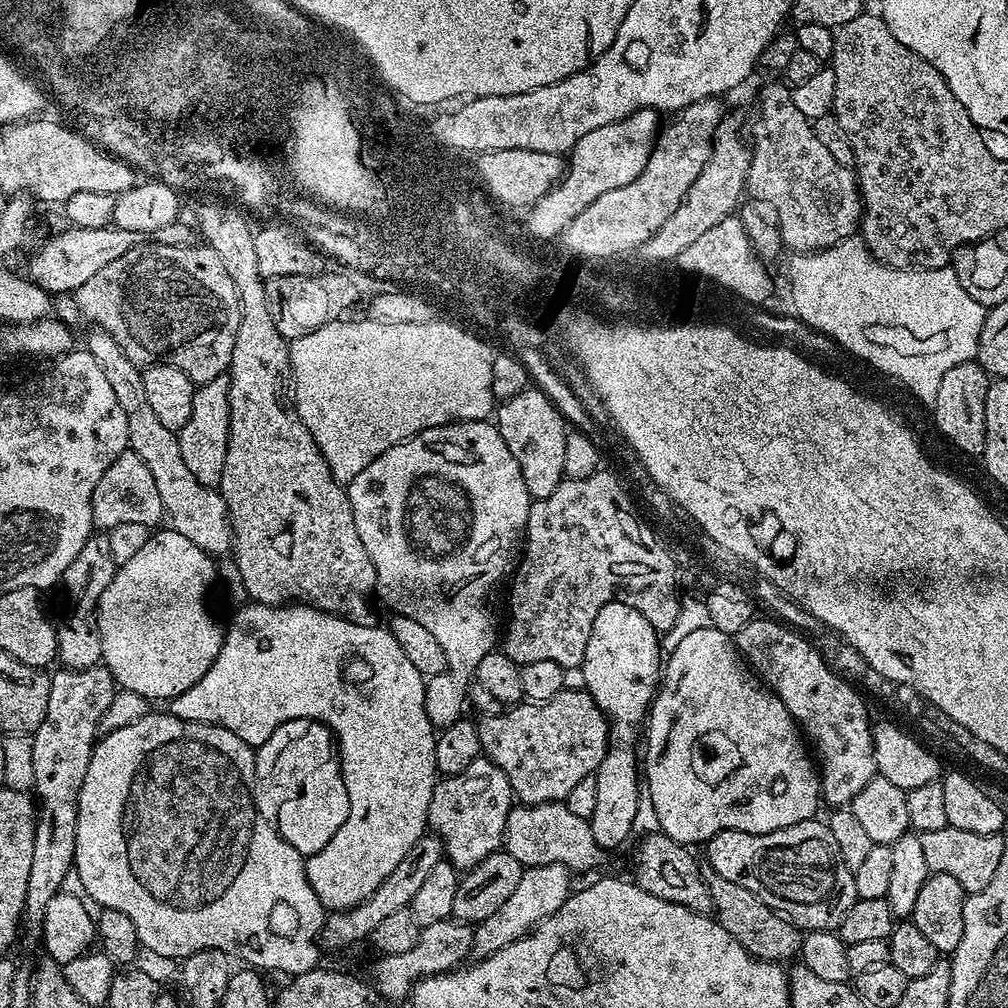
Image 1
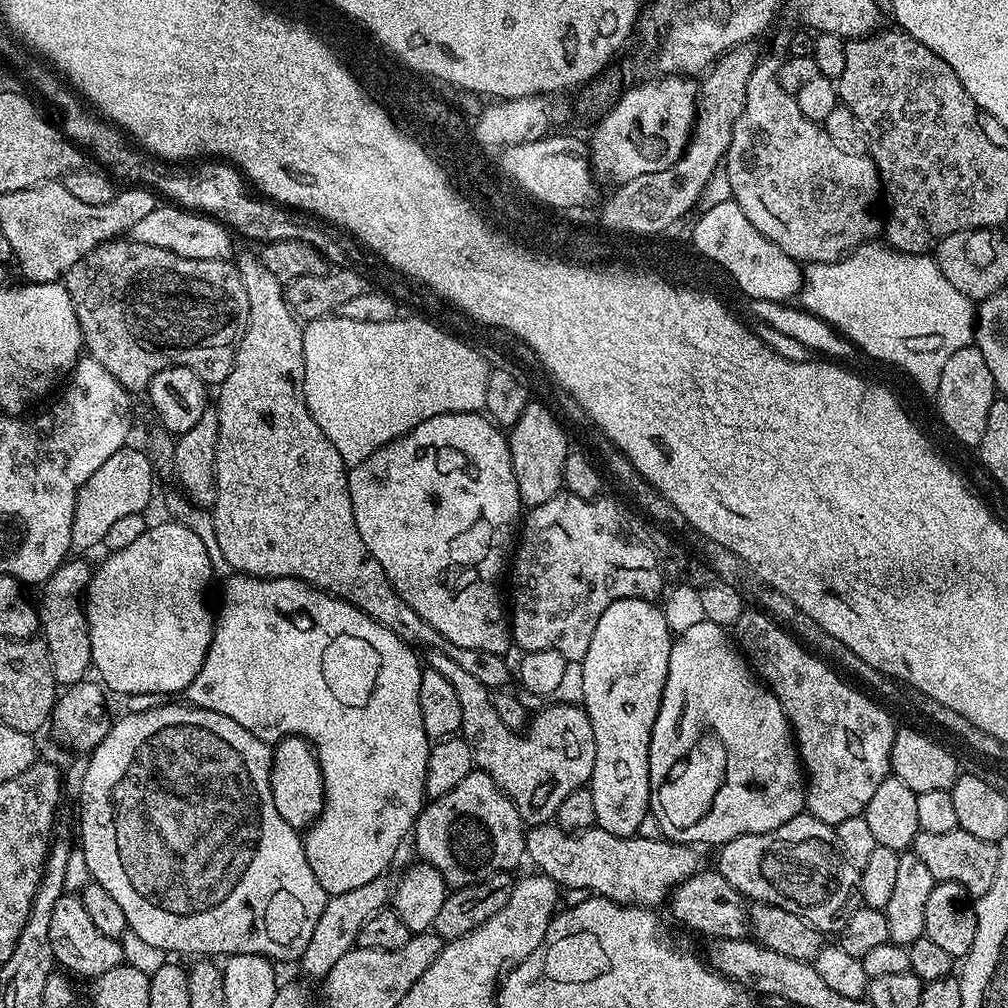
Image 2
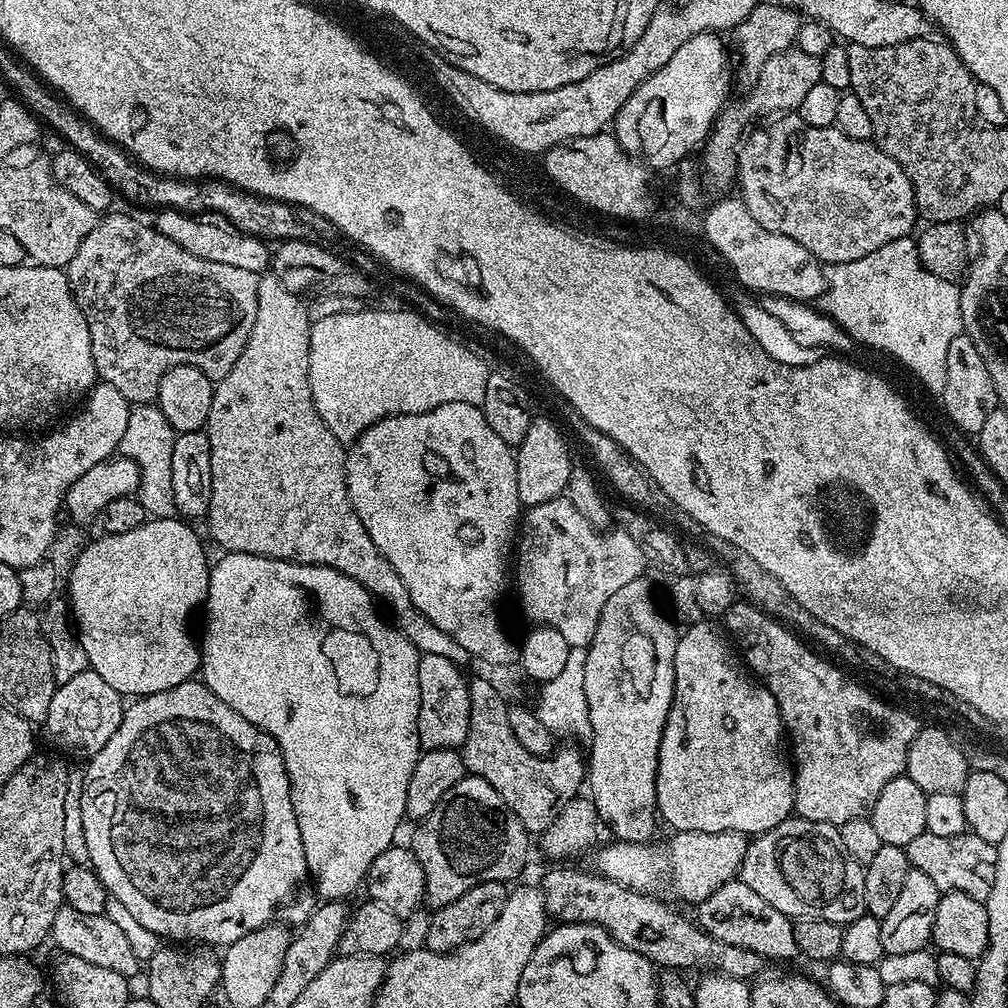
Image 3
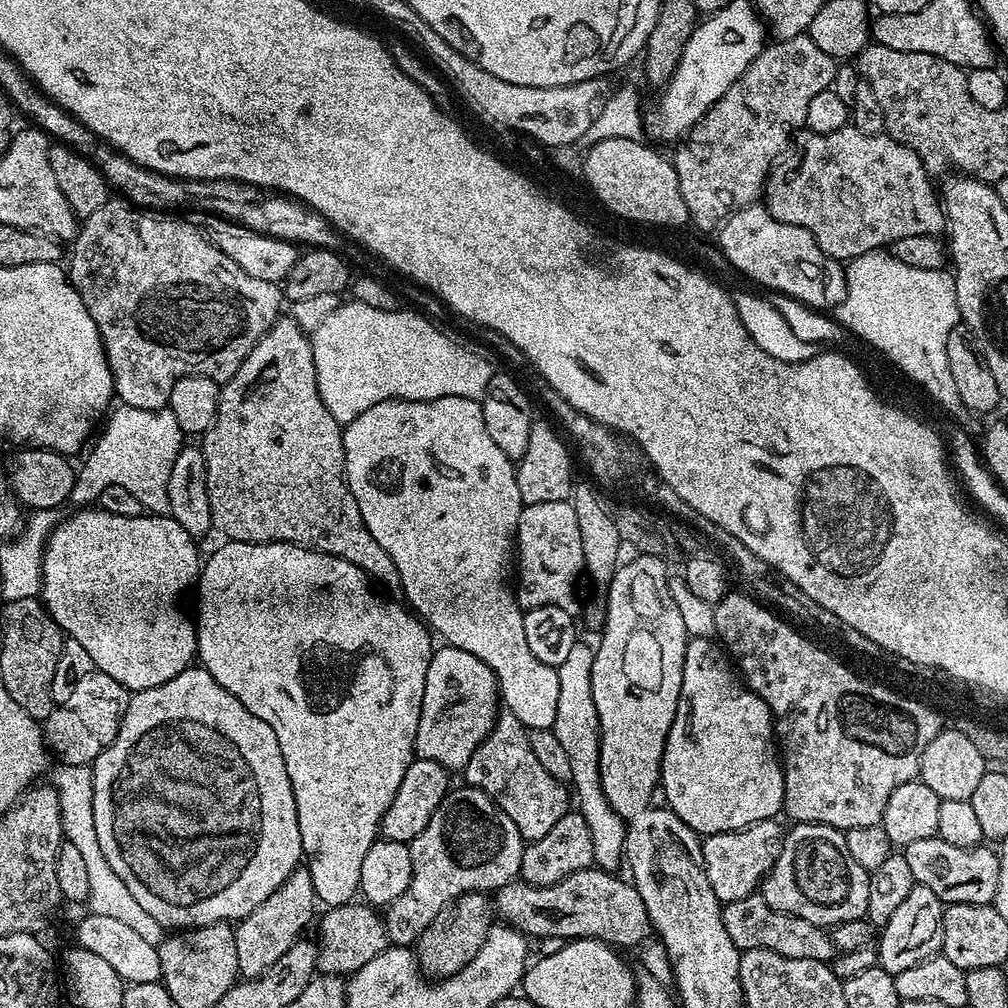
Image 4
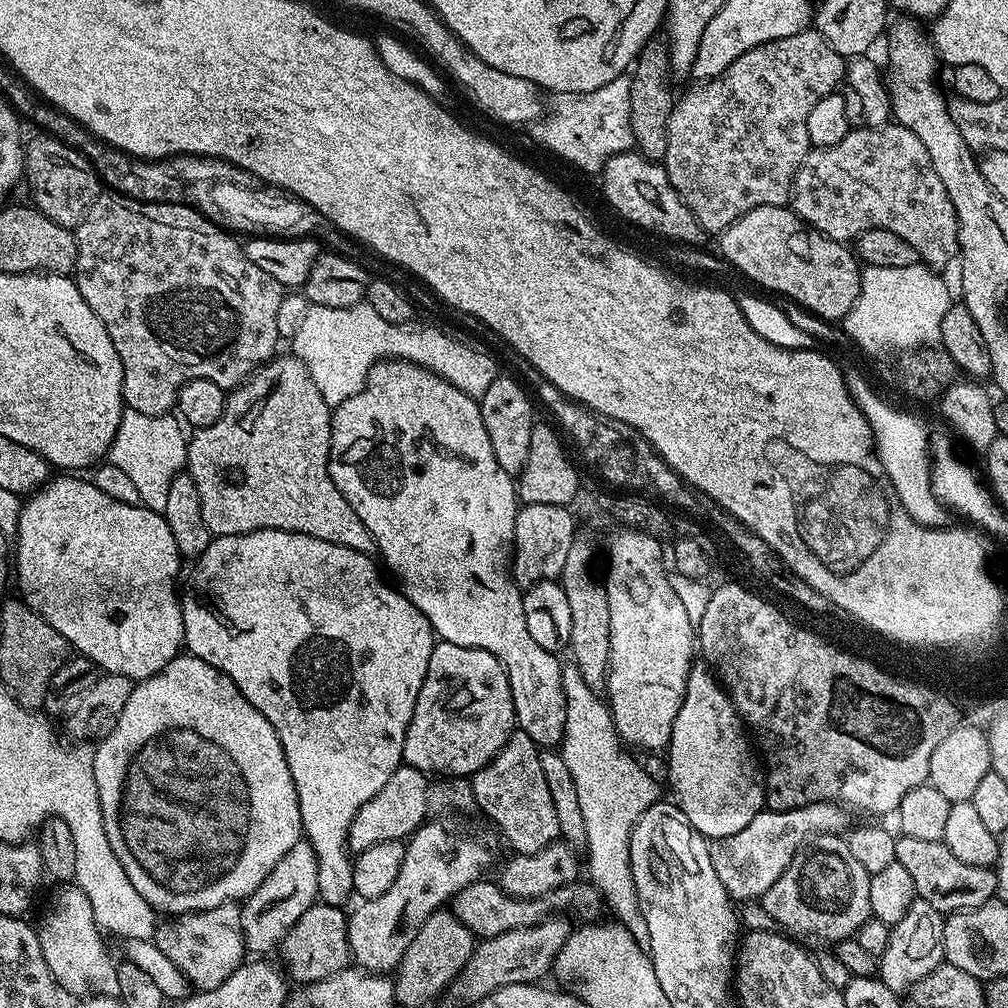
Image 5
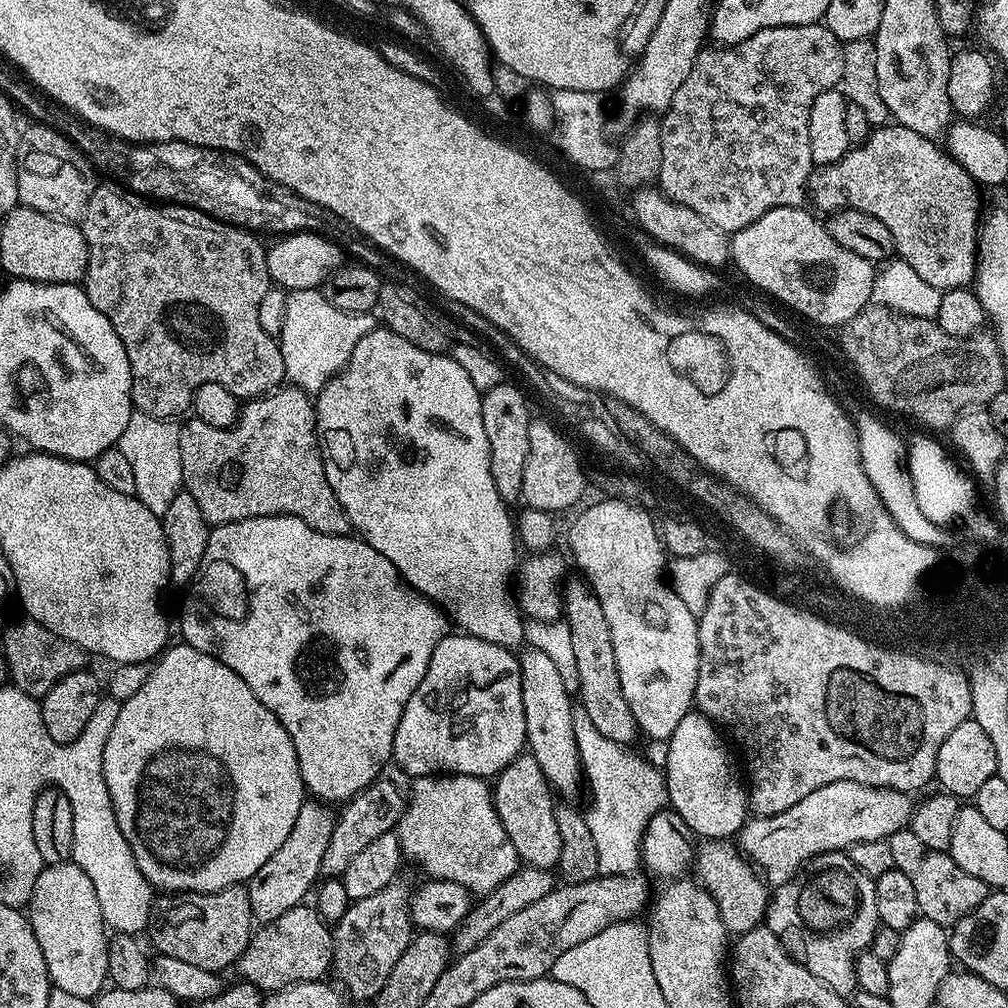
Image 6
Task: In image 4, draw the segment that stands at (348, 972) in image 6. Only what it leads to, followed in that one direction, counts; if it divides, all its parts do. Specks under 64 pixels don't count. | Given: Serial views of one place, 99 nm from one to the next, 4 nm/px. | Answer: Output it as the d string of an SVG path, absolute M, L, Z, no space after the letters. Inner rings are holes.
M467 786L453 787L442 798L438 810L434 810L434 818L426 822L426 830L418 834L418 838L410 841L412 849L412 877L410 886L392 904L383 909L382 915L389 941L396 946L415 945L417 938L438 918L438 910L450 903L455 896L467 892L492 894L497 888L513 883L520 875L522 854L525 841L518 834L518 826L513 820L506 818L502 809L493 802L480 788Z

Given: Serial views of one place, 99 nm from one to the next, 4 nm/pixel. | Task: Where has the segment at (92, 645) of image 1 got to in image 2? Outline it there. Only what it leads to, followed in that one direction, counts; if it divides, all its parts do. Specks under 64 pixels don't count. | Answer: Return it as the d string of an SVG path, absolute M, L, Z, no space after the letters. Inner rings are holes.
M69 558L44 581L40 600L38 596L38 615L42 639L48 647L50 662L54 666L57 685L69 686L83 681L92 668L92 651L86 615L86 597L92 581L93 565L84 560Z

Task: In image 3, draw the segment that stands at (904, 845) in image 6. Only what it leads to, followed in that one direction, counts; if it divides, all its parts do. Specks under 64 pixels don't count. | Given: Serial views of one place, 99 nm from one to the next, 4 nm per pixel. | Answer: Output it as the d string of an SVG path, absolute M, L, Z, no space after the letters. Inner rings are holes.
M923 832L913 838L906 849L908 863L913 868L922 870L930 882L942 894L945 892L961 892L970 894L970 898L987 901L992 892L996 877L997 845L978 838L973 832L963 832L954 838L942 838L939 834Z

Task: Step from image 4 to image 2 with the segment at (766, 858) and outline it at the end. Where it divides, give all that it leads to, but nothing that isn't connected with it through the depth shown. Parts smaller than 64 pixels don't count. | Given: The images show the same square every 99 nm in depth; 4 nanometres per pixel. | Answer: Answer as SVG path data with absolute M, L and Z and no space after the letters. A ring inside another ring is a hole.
M555 823L537 824L527 829L524 838L524 850L527 859L537 864L539 871L555 880L557 885L568 888L581 888L581 893L604 896L607 900L617 900L619 904L635 904L637 906L657 906L669 899L673 891L686 878L690 878L701 867L700 856L690 844L674 844L667 838L655 840L652 836L637 834L635 836L619 836L610 834L598 827L583 830L565 830Z

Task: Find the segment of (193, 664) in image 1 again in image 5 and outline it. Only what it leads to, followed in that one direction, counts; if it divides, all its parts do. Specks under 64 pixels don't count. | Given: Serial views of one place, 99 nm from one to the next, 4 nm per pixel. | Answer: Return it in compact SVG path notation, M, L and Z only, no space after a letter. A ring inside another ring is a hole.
M60 474L55 478L49 479L47 483L41 484L34 492L31 493L23 501L20 509L20 517L18 518L17 532L14 537L14 566L16 569L16 576L20 578L20 592L19 595L22 597L24 603L28 604L38 613L42 618L46 618L46 622L50 622L50 626L54 626L54 630L58 630L58 634L62 634L62 638L66 638L69 649L75 650L79 655L85 656L87 660L93 660L96 663L97 669L103 670L105 673L110 675L125 675L126 678L133 682L139 682L150 678L154 674L158 674L158 670L162 670L166 667L169 662L172 661L176 656L181 655L182 649L184 648L184 623L182 622L182 600L178 595L176 597L176 579L180 576L180 563L182 563L182 557L178 550L178 542L174 542L174 534L170 534L170 526L166 526L163 515L149 508L145 508L143 504L127 504L126 502L114 502L114 498L110 498L110 494L102 494L102 490L98 490L98 486L93 484L91 479L84 478L79 480L79 475L76 474Z

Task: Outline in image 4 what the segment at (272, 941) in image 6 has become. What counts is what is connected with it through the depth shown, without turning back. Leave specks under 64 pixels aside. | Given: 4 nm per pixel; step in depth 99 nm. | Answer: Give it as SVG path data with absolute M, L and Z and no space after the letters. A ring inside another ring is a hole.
M353 902L328 908L325 913L320 920L316 958L317 969L323 975L347 978L362 970L370 958L378 958L382 950L390 947L383 915L375 907L364 902Z

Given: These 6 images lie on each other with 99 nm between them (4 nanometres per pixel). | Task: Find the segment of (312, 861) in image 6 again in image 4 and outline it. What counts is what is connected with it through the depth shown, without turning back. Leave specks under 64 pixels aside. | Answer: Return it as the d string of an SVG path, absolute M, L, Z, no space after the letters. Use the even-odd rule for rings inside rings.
M298 866L286 878L262 906L258 906L249 916L235 925L236 945L238 946L238 966L240 976L251 978L267 972L296 940L301 939L304 927L312 920L312 911L318 908L314 882L310 882L307 867Z

